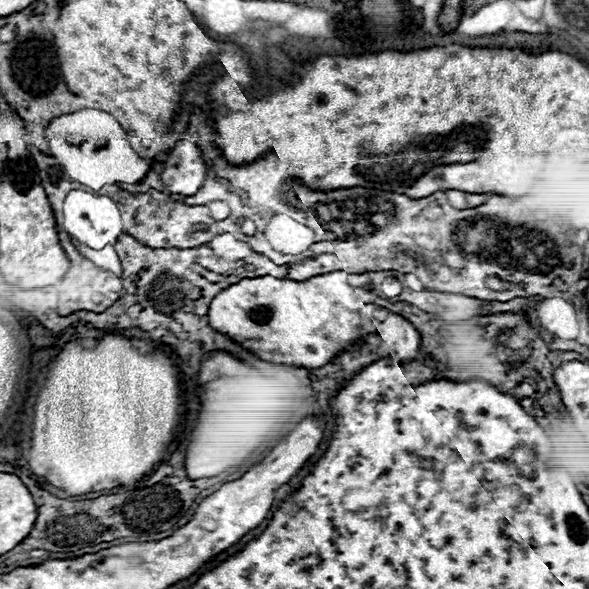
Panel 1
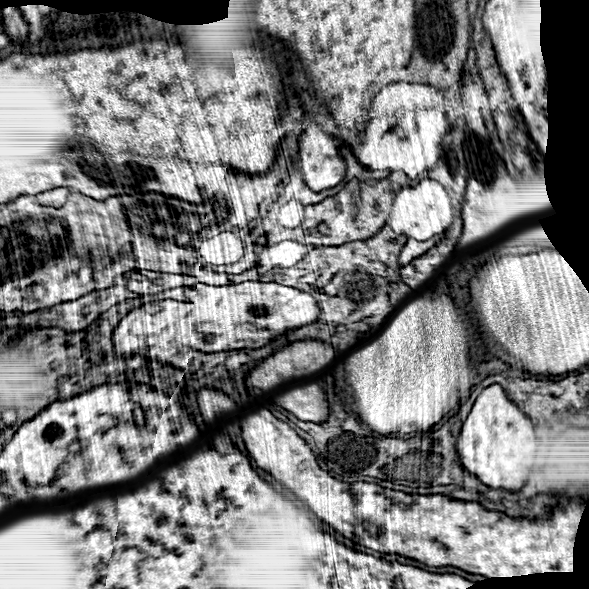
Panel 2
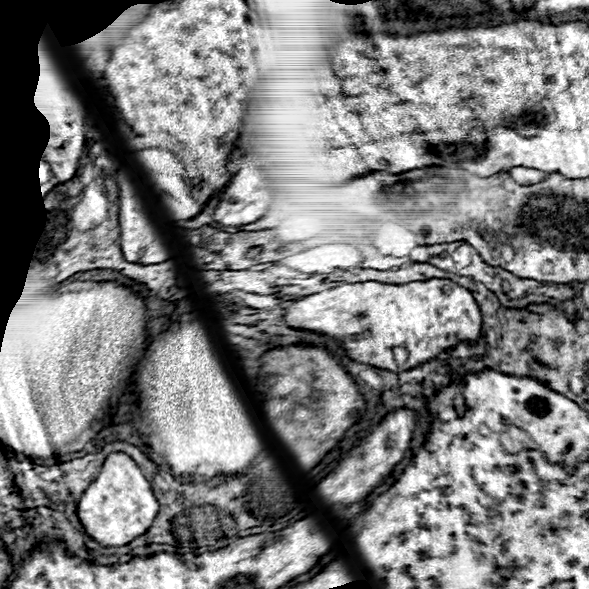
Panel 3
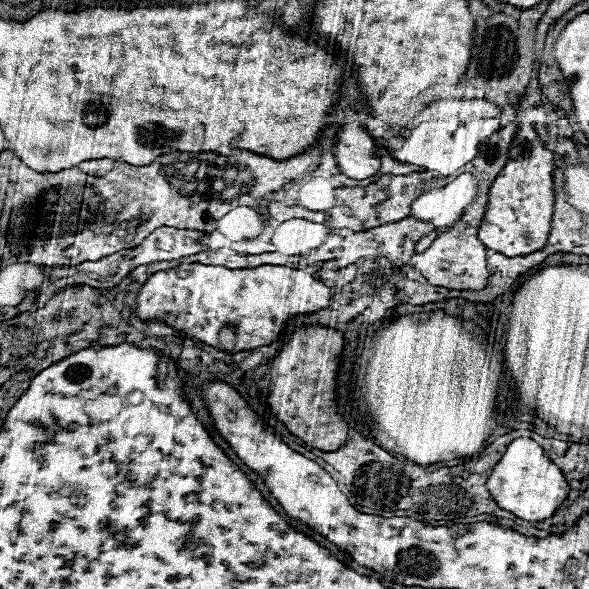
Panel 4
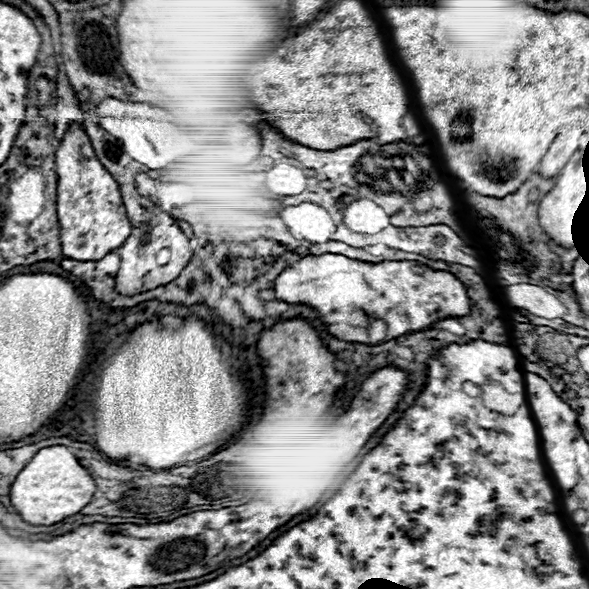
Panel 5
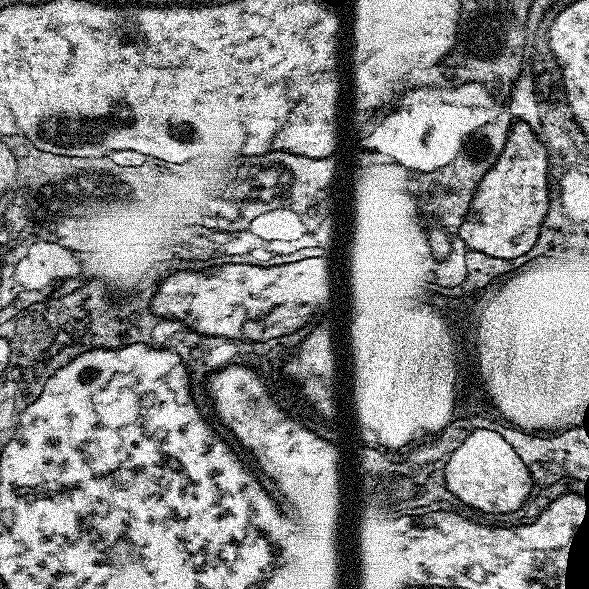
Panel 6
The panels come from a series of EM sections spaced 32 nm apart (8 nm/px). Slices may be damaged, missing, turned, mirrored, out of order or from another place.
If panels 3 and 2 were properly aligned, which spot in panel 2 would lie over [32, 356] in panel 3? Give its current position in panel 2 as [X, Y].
[563, 298]

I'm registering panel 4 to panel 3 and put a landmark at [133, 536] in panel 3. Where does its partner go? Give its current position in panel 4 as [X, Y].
[512, 510]

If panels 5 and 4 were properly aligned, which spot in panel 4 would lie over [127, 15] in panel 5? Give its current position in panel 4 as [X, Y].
[464, 13]

